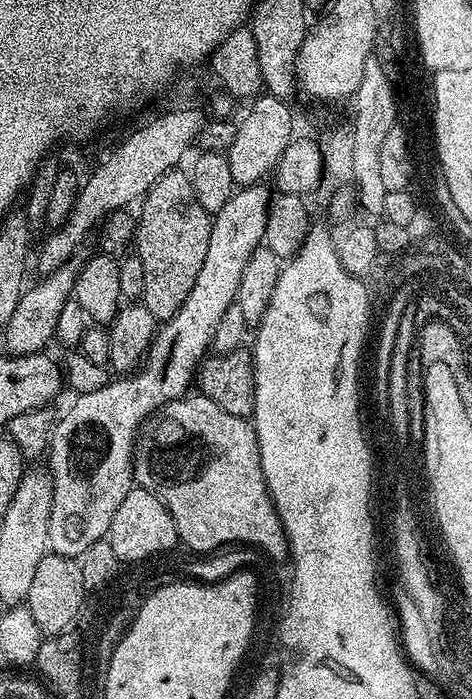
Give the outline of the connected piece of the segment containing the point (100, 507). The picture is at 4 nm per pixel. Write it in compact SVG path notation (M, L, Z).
M263 183L249 184L240 186L235 189L230 198L230 202L226 202L226 206L222 206L222 210L214 213L212 229L210 230L210 246L206 246L206 262L202 262L202 270L198 270L198 278L194 278L194 290L190 290L190 294L186 294L186 302L182 302L182 306L178 310L178 314L174 314L169 320L163 321L157 327L156 335L152 337L152 344L148 348L147 354L139 368L131 374L121 375L119 378L112 378L108 384L102 386L98 390L89 393L82 393L75 397L73 404L65 410L52 426L52 437L48 439L48 450L46 453L46 467L52 474L52 505L50 506L50 530L48 531L48 547L57 556L70 556L80 558L84 555L84 551L88 547L93 546L94 542L98 542L104 538L110 530L110 521L114 518L114 513L118 511L118 505L122 503L122 498L126 498L126 494L134 486L132 478L132 448L136 445L136 438L140 434L141 427L145 420L149 419L163 404L168 404L172 400L179 400L189 391L188 388L193 387L194 381L198 376L198 369L204 363L209 355L208 347L212 344L212 339L216 336L216 331L220 328L220 323L224 320L224 315L228 311L233 311L236 295L238 294L238 286L242 282L242 270L246 270L246 262L250 262L250 254L254 254L256 248L261 247L265 243L264 232L267 224L267 212L270 201L270 193L264 189Z

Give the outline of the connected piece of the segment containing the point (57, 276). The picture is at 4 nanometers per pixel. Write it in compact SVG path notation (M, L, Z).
M73 258L58 270L47 273L38 284L25 287L20 295L18 306L14 306L14 314L2 326L4 344L13 356L25 356L35 352L43 352L53 343L58 326L58 314L62 314L62 306L76 291L76 279L80 273L81 261Z

